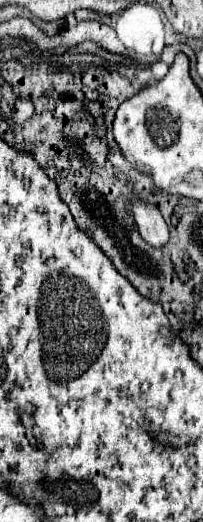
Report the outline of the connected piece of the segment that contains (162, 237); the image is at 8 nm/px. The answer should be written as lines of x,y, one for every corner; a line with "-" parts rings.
133,198
133,218
137,224
139,234
143,240
147,240
151,246
165,246
169,240
169,228
165,218
161,216
157,206
151,206
143,198

